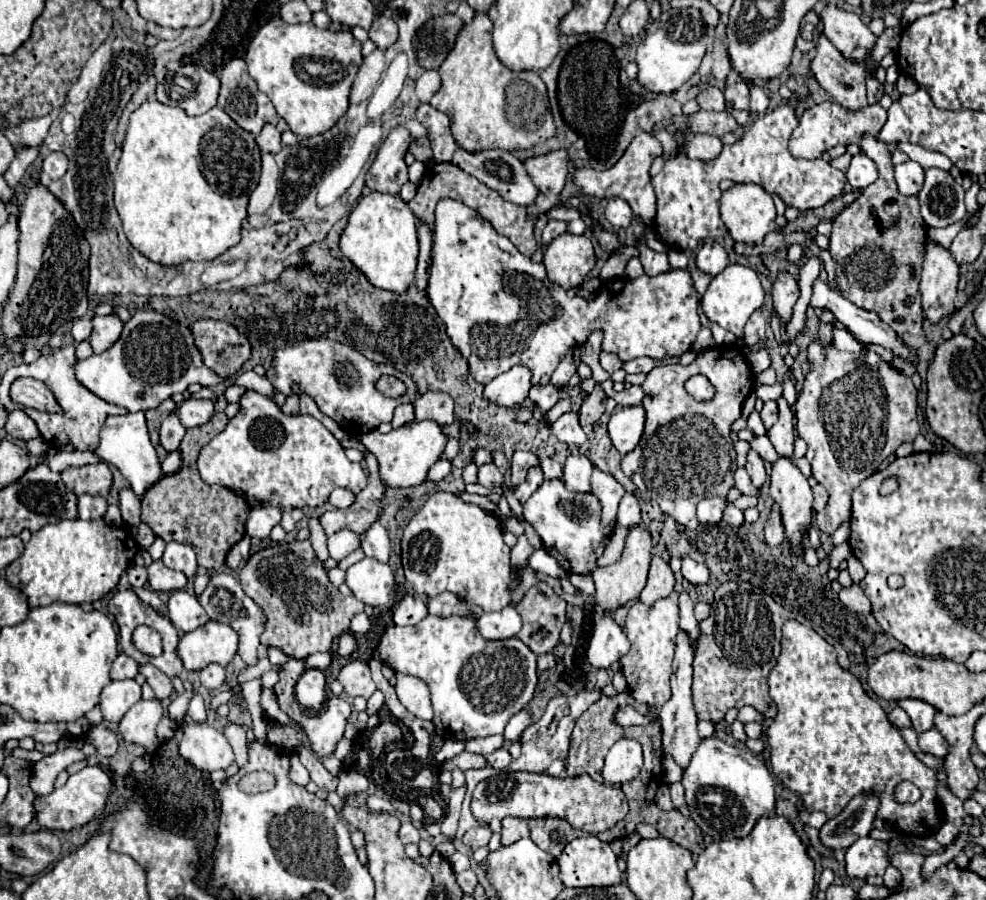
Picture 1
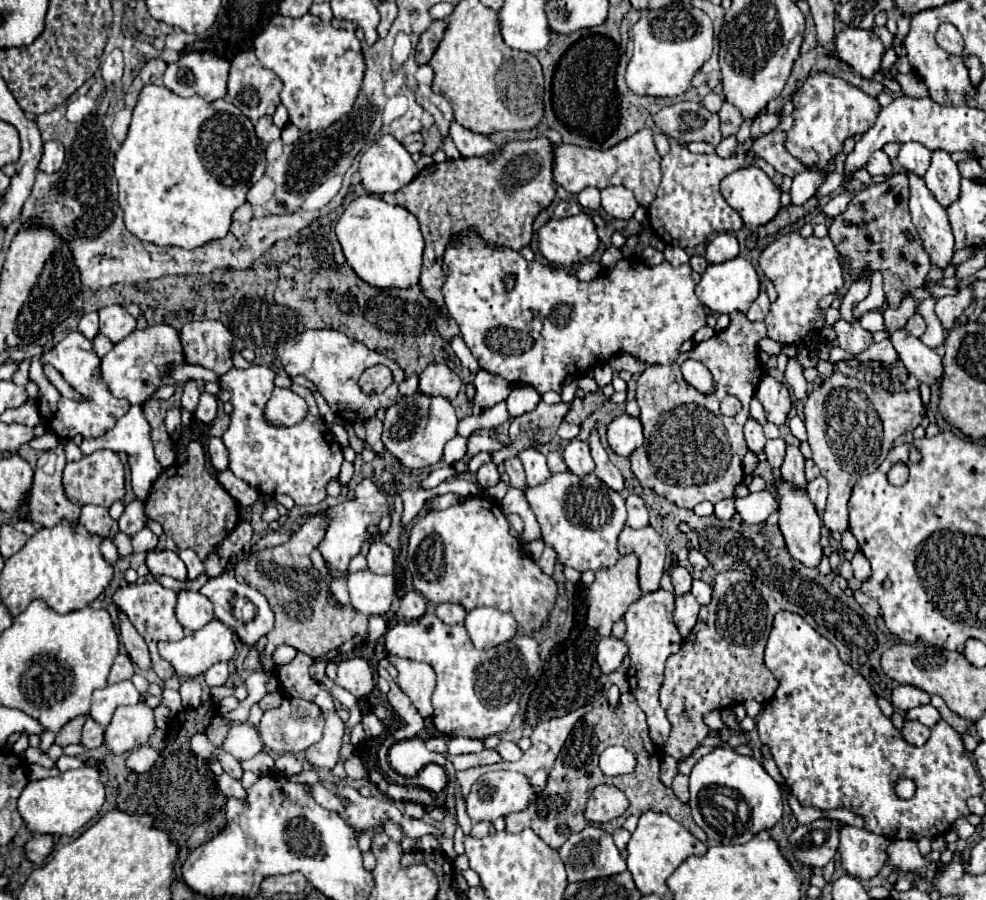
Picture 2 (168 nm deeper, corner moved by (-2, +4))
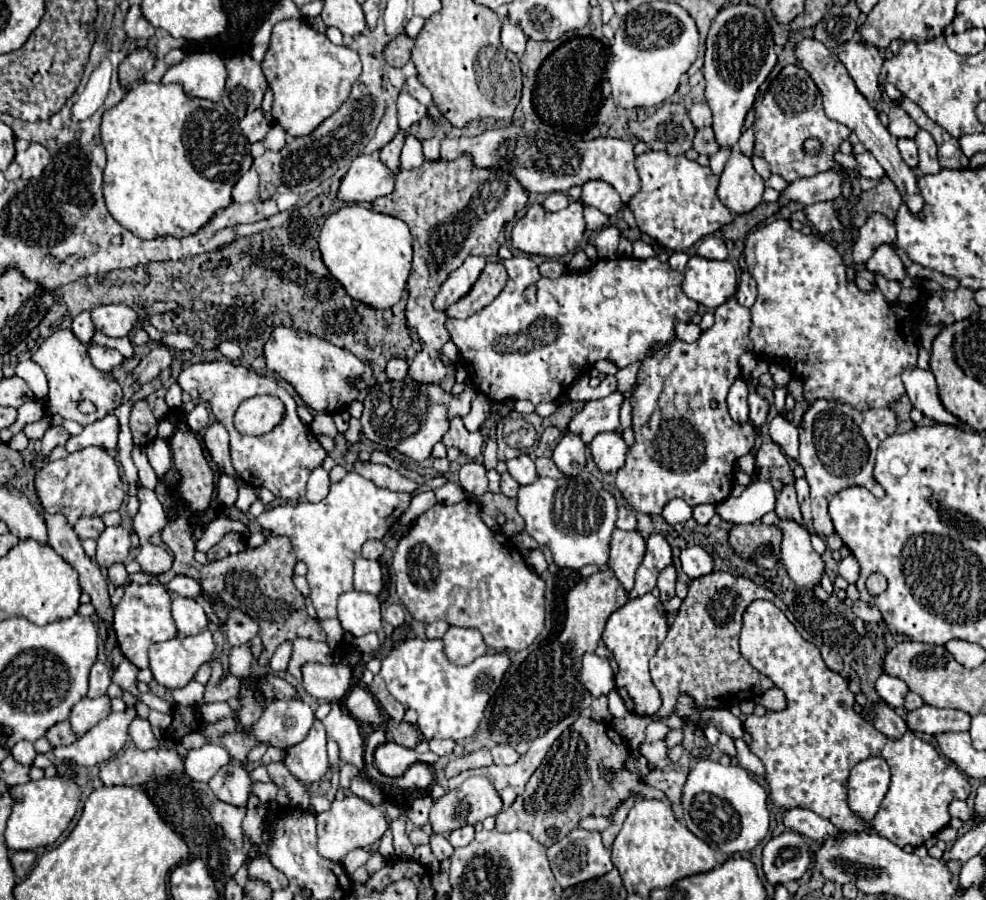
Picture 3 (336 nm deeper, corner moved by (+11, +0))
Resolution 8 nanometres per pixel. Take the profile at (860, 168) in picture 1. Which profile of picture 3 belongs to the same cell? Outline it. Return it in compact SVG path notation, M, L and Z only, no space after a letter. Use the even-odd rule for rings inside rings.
M862 153L862 155L856 155L856 163L858 163L858 173L862 177L868 177L868 179L880 179L884 177L884 169L880 167L880 163L876 161L876 157L872 153Z

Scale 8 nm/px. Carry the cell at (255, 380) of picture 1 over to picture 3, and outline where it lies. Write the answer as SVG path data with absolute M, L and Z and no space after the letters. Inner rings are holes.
M88 345L88 353L90 359L94 363L94 367L102 373L112 373L114 369L118 369L124 361L122 353L118 353L116 349L108 349L108 347L98 347L98 345Z

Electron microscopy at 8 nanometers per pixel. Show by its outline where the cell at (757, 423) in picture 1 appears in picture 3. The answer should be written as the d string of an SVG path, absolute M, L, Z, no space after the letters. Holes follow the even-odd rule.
M750 451L750 453L746 453L746 455L742 455L740 459L738 459L738 465L740 465L740 469L744 471L744 473L748 473L748 475L752 475L754 473L754 469L756 469L756 451Z

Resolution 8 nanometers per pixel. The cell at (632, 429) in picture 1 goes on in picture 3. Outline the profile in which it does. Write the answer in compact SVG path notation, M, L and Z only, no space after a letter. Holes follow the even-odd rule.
M618 431L614 433L600 433L592 441L592 457L598 469L602 471L618 471L624 465L624 455L628 451L628 445L624 443L622 435Z

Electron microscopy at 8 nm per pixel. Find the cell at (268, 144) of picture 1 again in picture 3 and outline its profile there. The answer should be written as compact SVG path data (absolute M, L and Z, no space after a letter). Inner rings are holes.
M256 109L254 113L248 113L242 121L240 121L240 129L244 133L244 137L250 141L250 143L256 143L256 141L262 141L270 129L270 123L264 119L262 115L262 109Z

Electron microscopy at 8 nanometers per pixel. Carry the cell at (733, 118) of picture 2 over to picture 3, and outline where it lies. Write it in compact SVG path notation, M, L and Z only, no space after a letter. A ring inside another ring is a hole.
M704 127L704 129L700 129L696 133L696 137L694 137L694 149L698 153L706 153L708 157L714 155L720 149L720 145L718 145L718 141L714 137L714 129L712 127Z

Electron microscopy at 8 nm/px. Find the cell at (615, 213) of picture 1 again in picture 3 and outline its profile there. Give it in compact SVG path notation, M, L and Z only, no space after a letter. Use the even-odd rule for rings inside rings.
M600 181L584 183L584 187L582 187L582 203L596 207L598 211L602 211L608 217L616 215L620 211L620 207L622 207L620 195L612 189L612 185L600 183Z

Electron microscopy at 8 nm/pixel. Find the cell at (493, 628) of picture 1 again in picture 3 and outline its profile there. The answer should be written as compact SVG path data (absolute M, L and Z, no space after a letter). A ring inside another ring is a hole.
M450 627L444 635L444 653L456 665L468 665L488 651L484 637L472 627Z

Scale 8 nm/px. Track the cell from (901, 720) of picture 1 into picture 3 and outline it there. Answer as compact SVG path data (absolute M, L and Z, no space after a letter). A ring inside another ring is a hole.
M922 705L916 711L906 713L908 729L914 733L926 733L930 737L942 733L958 733L968 731L970 715L956 709L936 709L930 705Z

